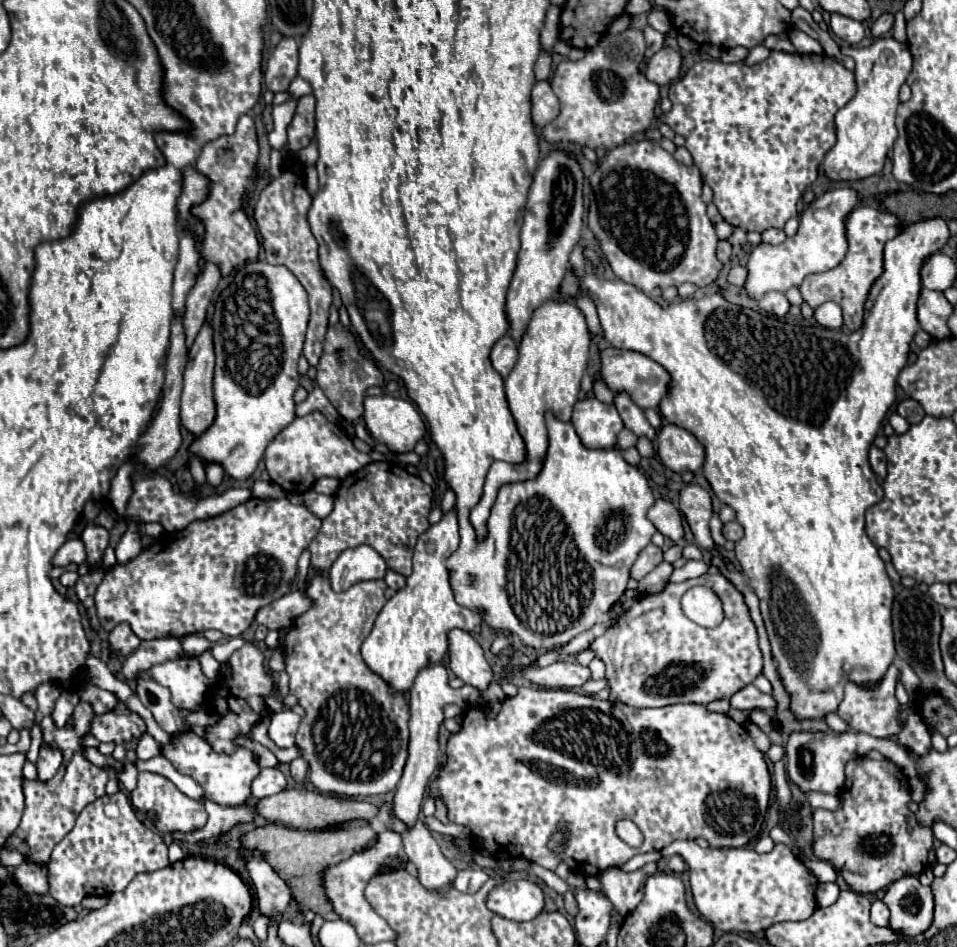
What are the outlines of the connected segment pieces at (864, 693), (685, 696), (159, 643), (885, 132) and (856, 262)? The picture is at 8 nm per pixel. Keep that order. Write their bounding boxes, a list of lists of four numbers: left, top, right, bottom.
[[838,665,900,737],[608,573,762,707],[122,637,184,679],[824,37,912,181],[800,207,900,331]]

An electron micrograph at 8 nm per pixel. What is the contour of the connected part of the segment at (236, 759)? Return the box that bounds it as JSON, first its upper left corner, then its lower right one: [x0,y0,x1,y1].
[162,733,260,807]

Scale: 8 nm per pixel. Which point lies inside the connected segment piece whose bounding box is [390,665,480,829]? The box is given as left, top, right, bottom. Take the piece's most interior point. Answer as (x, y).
(430, 693)

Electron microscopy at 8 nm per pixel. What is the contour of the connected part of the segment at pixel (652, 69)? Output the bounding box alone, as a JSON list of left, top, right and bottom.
[646,47,682,85]

